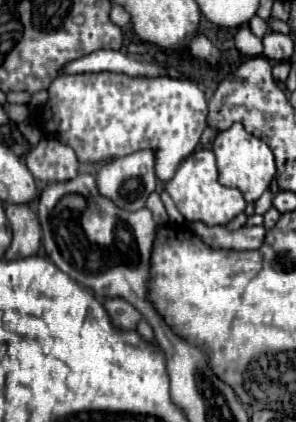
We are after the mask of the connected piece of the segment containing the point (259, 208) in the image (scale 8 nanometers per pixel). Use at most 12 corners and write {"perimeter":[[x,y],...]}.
{"perimeter":[[270,190],[254,204],[248,204],[246,212],[264,214],[272,206]]}

